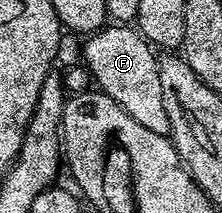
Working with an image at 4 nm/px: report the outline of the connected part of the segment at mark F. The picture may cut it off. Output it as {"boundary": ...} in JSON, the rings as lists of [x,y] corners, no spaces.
{"boundary":[[[106,26],[86,40],[89,41],[85,44],[85,64],[97,83],[94,85],[119,102],[119,106],[139,122],[139,126],[147,126],[147,130],[155,130],[155,134],[160,136],[169,136],[169,120],[159,82],[159,56],[149,41],[133,26]]]}

